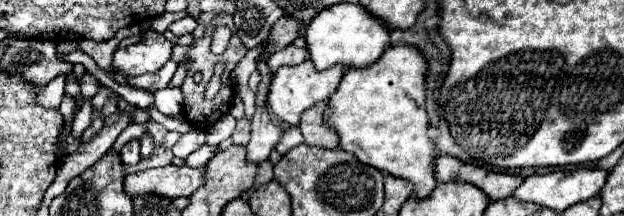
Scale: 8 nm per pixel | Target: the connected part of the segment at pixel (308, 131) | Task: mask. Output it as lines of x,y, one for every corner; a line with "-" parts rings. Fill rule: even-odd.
319,102
311,108
307,108
301,116
301,132
303,138
309,146
321,146
321,148
337,148
339,146
339,136
335,130
327,128
323,122
323,110
325,102

